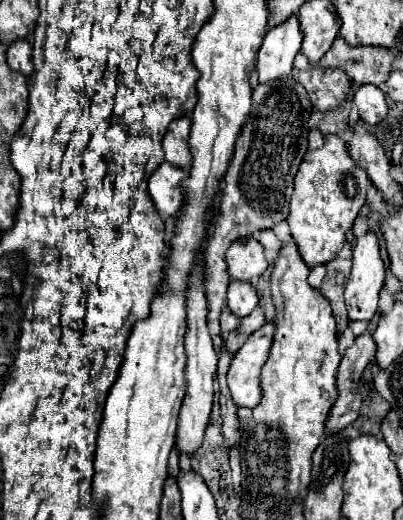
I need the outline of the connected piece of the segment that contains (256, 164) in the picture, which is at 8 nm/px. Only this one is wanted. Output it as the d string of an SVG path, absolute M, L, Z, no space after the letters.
M291 76L269 80L265 84L257 84L251 96L251 112L247 122L241 128L241 134L235 142L235 152L229 162L225 174L225 188L221 192L219 212L213 224L213 236L209 236L205 248L205 290L207 290L207 304L209 316L207 326L219 356L217 364L217 382L219 382L219 404L221 404L221 418L223 418L223 440L225 448L237 448L239 444L239 418L237 406L229 400L229 388L225 384L225 372L229 368L229 354L225 352L221 330L219 330L219 314L223 308L225 292L231 282L225 264L225 252L233 240L253 236L259 230L271 228L287 218L289 214L289 200L293 194L293 176L307 152L307 134L309 134L309 116L311 116L311 102L305 88L295 82Z

